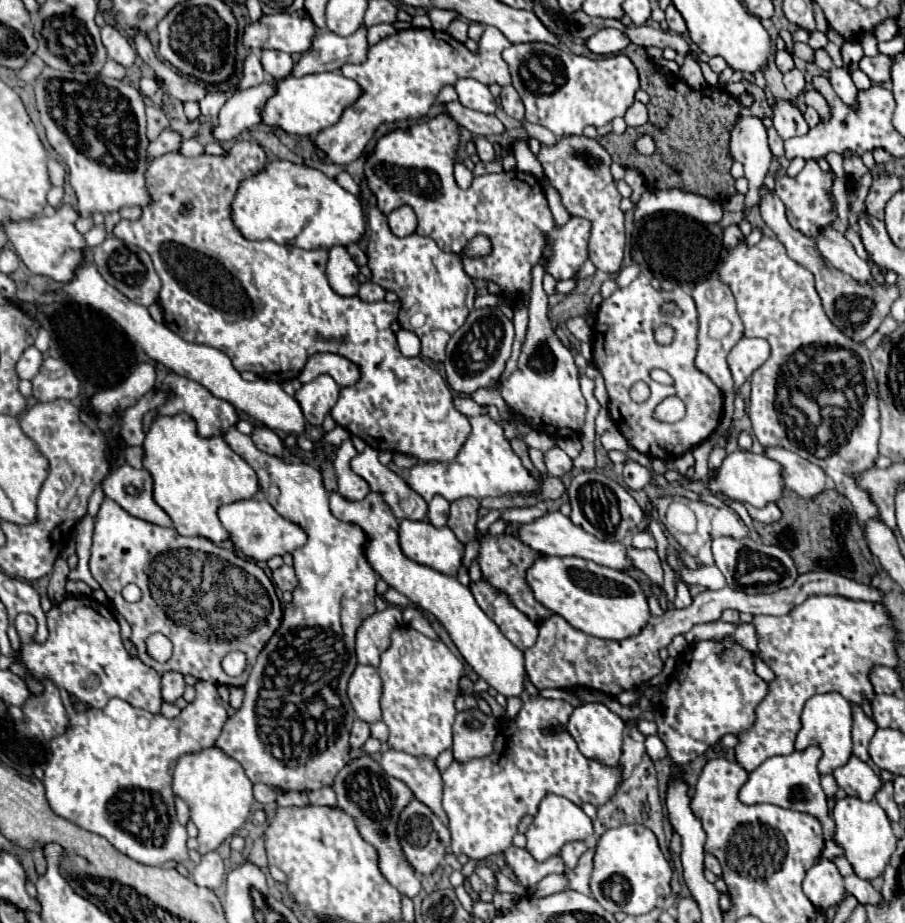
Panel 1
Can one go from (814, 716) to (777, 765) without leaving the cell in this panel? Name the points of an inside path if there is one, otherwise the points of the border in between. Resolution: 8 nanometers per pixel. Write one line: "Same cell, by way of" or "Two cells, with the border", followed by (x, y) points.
Two cells, with the border (795, 751), (802, 751), (810, 746), (818, 746), (823, 752), (822, 759), (817, 767), (821, 775)

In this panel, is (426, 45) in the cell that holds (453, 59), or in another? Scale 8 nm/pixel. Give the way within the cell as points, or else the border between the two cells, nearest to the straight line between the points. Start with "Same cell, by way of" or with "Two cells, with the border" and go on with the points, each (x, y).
Same cell, by way of (431, 51)

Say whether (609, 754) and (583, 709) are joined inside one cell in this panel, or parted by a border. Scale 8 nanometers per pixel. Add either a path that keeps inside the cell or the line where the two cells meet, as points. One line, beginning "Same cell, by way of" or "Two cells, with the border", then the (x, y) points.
Same cell, by way of (607, 744), (596, 718)

